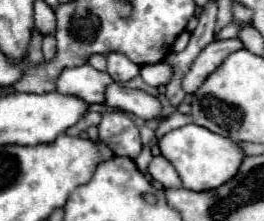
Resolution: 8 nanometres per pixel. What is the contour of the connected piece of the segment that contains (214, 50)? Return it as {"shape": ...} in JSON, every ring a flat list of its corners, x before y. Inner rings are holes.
{"shape":[[238,38,232,40,222,40,222,42,212,42,208,44,192,62,188,74,182,78,182,86,186,94,192,94,198,90,198,86,206,80,206,76,220,66,220,62,234,50,240,50,242,42]]}

